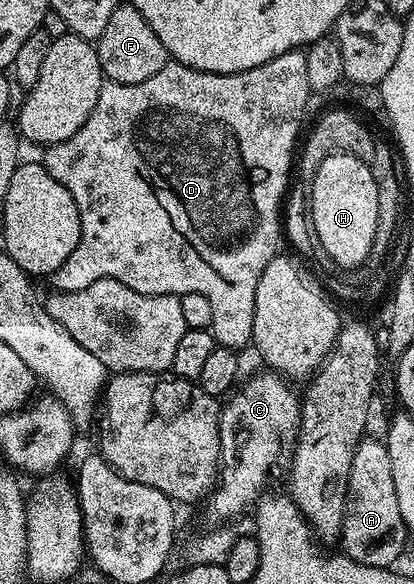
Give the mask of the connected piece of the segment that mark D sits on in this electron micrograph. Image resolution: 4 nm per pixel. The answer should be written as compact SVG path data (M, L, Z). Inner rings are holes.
M291 49L288 53L241 73L207 73L180 61L169 60L162 71L158 71L158 75L150 75L150 79L142 83L123 85L105 80L102 91L98 91L98 103L94 103L94 111L90 111L90 119L86 119L86 123L82 123L82 127L74 131L70 139L43 150L42 164L46 171L50 171L50 175L54 175L54 179L58 179L66 191L70 191L80 212L78 247L74 247L74 251L70 251L70 259L66 259L66 263L62 263L62 267L51 274L51 288L69 293L90 287L90 283L98 283L102 279L114 279L147 297L167 295L167 289L196 289L194 295L206 295L210 299L217 346L243 350L243 345L247 346L251 342L254 331L254 299L258 281L262 279L262 271L266 271L270 259L281 252L282 202L289 192L290 178L294 173L294 154L302 137L300 124L308 109L308 97L310 90L306 79L306 52L298 49Z

